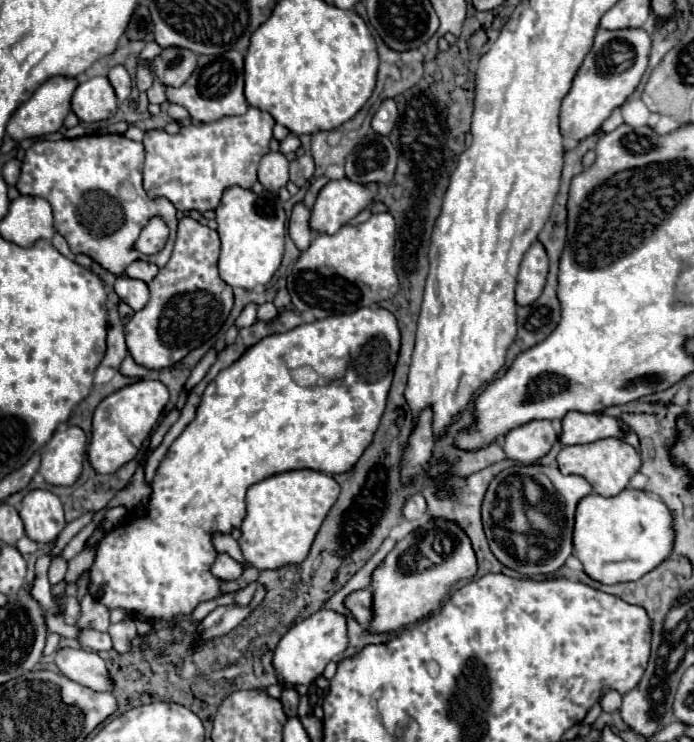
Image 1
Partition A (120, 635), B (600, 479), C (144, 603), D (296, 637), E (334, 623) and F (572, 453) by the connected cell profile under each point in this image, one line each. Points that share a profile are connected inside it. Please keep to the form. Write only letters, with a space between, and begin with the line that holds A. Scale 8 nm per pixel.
A
B F
C
D E

